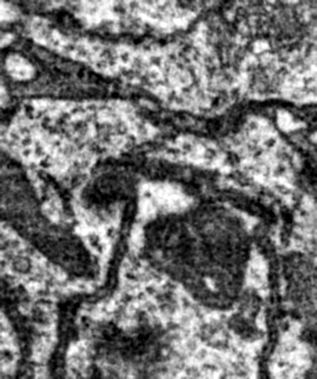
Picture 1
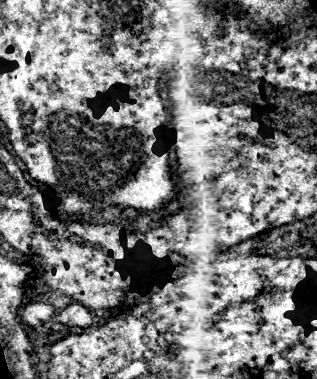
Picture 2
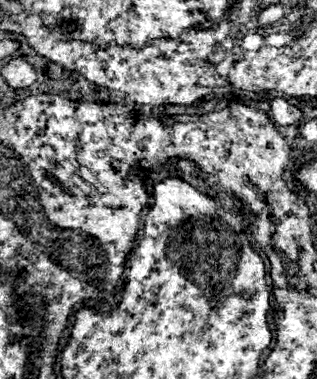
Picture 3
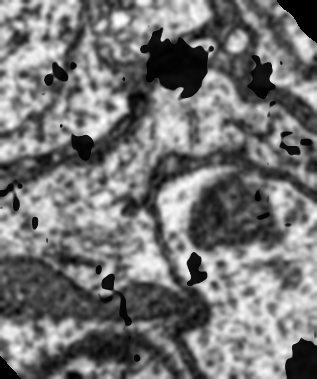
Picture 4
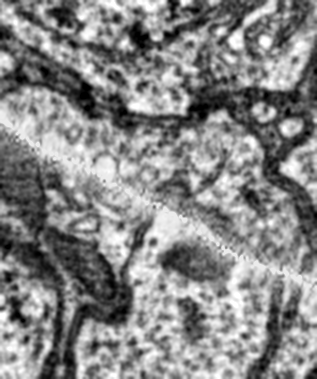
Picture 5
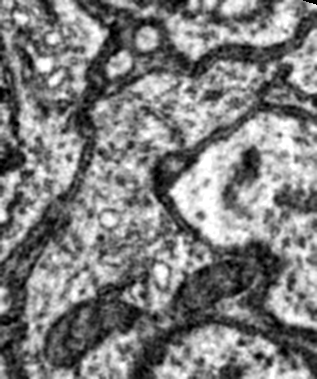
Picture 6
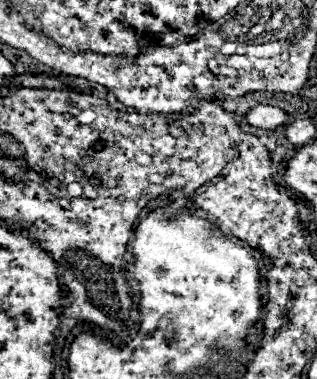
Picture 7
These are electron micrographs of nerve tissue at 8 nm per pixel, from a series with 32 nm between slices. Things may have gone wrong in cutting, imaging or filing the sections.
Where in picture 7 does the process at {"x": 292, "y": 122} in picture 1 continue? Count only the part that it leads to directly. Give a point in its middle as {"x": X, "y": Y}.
{"x": 263, "y": 117}

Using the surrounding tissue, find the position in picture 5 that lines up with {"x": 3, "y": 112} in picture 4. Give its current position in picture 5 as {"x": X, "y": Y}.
{"x": 89, "y": 21}

